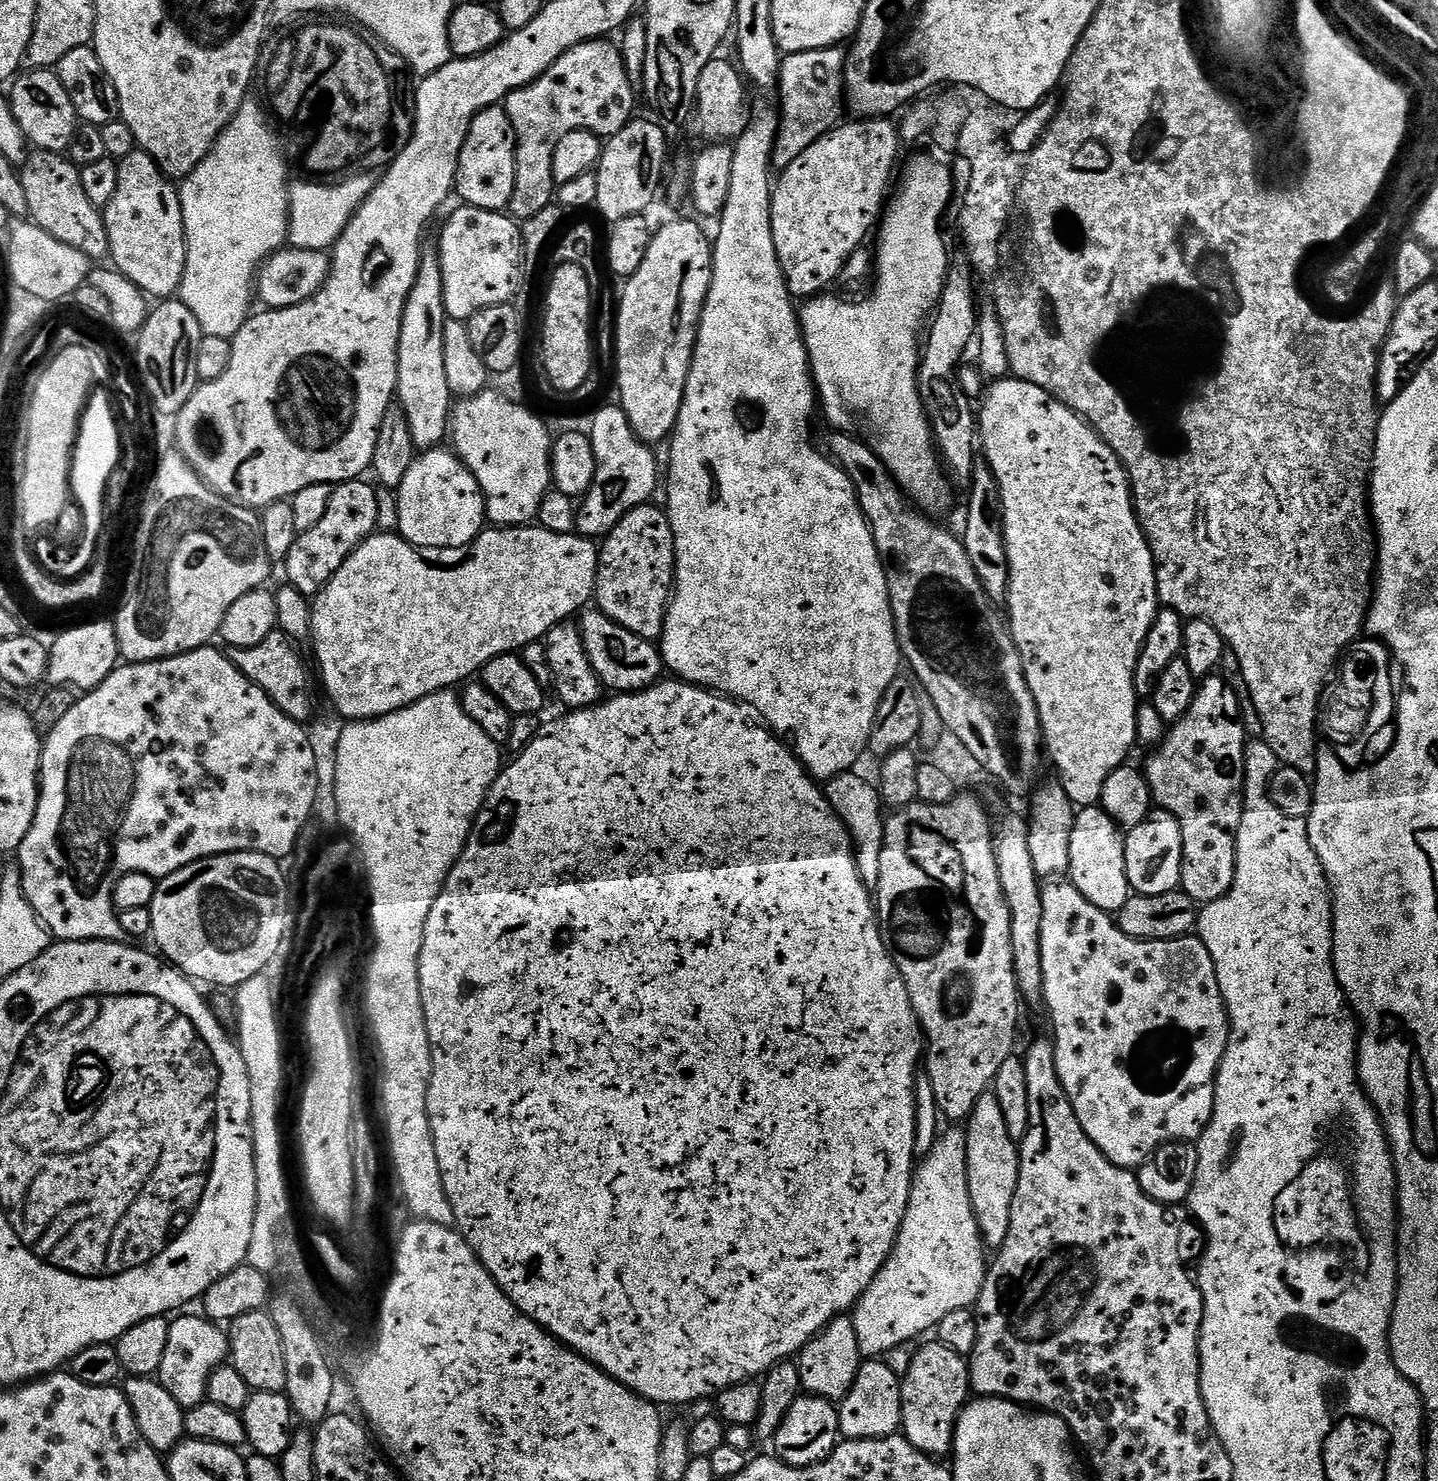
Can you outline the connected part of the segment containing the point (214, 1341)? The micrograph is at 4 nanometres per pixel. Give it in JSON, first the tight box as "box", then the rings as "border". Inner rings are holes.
{"box":[158,1315,229,1410],"border":[[[203,1315],[180,1316],[169,1323],[166,1338],[166,1354],[162,1354],[162,1366],[158,1373],[160,1385],[170,1390],[170,1398],[187,1410],[206,1400],[206,1386],[214,1369],[229,1359],[228,1334],[219,1323]]]}

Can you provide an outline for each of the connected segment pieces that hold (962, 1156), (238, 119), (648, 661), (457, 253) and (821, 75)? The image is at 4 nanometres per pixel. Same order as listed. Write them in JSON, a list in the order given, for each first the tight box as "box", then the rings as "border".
[{"box":[851,1126,986,1357],"border":[[[960,1126],[949,1128],[952,1128],[949,1132],[948,1129],[941,1131],[930,1154],[919,1161],[912,1178],[910,1202],[906,1206],[906,1214],[902,1218],[902,1226],[892,1253],[851,1313],[854,1334],[858,1334],[861,1357],[887,1357],[887,1352],[902,1347],[907,1340],[912,1340],[923,1332],[931,1333],[936,1324],[946,1318],[946,1314],[972,1308],[980,1296],[986,1271],[986,1249],[970,1202],[965,1129]]]},{"box":[178,103,290,340],"border":[[[259,103],[256,104],[243,104],[236,117],[224,127],[224,133],[216,139],[216,145],[209,150],[197,168],[184,177],[178,188],[184,219],[184,237],[188,247],[186,270],[182,274],[178,299],[190,310],[190,314],[194,314],[194,318],[198,318],[198,326],[203,335],[227,340],[231,340],[238,334],[238,330],[242,330],[253,311],[254,285],[258,280],[260,265],[285,247],[288,238],[290,168],[286,163],[285,153],[280,153],[281,145],[278,143],[277,133],[265,109]]]},{"box":[578,611,665,694],"border":[[[585,611],[583,613],[585,616],[579,617],[578,627],[582,642],[586,646],[586,654],[594,666],[601,685],[605,689],[613,688],[611,690],[613,693],[623,694],[641,692],[643,688],[649,688],[657,683],[665,671],[664,659],[660,657],[659,647],[653,641],[630,634],[630,630],[618,626],[618,622],[611,620],[605,612],[591,611]]]},{"box":[438,206,521,322],"border":[[[460,206],[440,232],[438,255],[442,268],[445,313],[465,322],[478,310],[509,303],[520,288],[521,225],[511,215]]]},{"box":[770,47,846,170],"border":[[[843,47],[823,48],[809,52],[789,52],[780,61],[780,82],[778,85],[778,123],[776,141],[770,155],[773,169],[782,170],[802,154],[818,138],[822,138],[841,123],[840,111],[846,108],[844,90]]]}]

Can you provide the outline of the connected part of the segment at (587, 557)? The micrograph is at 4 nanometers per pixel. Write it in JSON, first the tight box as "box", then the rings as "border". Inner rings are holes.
{"box":[310,526,600,722],"border":[[[488,526],[476,535],[476,541],[467,548],[452,550],[447,554],[436,554],[433,560],[427,560],[425,553],[396,532],[377,531],[367,536],[356,547],[354,554],[338,566],[338,574],[326,582],[326,586],[311,601],[312,626],[310,645],[316,651],[316,660],[320,663],[320,676],[324,679],[324,688],[332,699],[332,704],[348,722],[358,720],[376,720],[391,712],[402,710],[422,698],[435,692],[455,689],[471,681],[496,656],[519,653],[527,644],[543,641],[555,624],[565,623],[577,615],[576,608],[583,609],[584,603],[591,601],[596,594],[596,575],[600,550],[595,539],[573,533],[558,534],[541,526]]]}

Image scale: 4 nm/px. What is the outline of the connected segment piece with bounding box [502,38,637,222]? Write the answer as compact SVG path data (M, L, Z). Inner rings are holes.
M607 39L587 40L571 48L533 84L514 90L503 101L516 139L514 194L508 208L517 221L534 218L554 200L552 159L554 146L571 132L593 132L607 138L618 134L632 119L636 96L624 69L619 47Z

